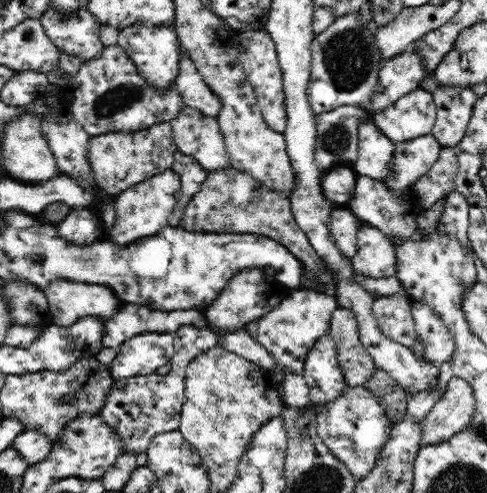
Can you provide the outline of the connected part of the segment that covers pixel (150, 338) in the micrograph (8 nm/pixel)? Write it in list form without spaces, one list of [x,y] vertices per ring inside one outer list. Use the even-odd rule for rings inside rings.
[[[144,333],[128,338],[117,350],[116,359],[108,366],[114,382],[135,376],[146,376],[172,361],[173,333]]]

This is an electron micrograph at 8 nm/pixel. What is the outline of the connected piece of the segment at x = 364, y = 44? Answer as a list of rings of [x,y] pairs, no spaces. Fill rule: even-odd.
[[[360,12],[335,18],[335,20],[324,29],[324,32],[315,35],[311,44],[311,82],[308,84],[308,100],[315,114],[330,112],[342,105],[350,105],[366,108],[371,102],[372,92],[378,84],[378,72],[381,67],[381,58],[374,40],[377,29],[376,24],[364,26],[360,24]]]

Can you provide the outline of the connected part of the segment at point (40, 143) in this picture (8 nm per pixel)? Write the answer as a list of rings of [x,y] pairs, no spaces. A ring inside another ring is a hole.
[[[24,113],[10,119],[3,132],[1,140],[3,168],[6,168],[14,178],[18,178],[22,182],[31,184],[46,182],[60,174],[55,156],[41,131],[41,121],[40,117],[34,113]]]

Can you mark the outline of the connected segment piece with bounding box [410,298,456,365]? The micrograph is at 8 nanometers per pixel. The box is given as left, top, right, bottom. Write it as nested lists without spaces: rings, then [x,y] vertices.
[[[411,299],[411,311],[426,359],[432,364],[442,365],[455,352],[455,340],[440,317],[421,300]]]

